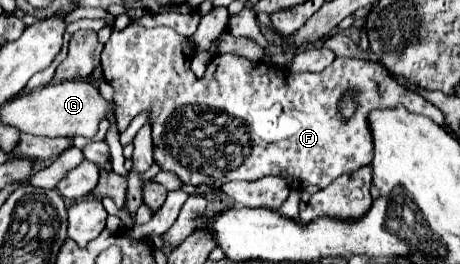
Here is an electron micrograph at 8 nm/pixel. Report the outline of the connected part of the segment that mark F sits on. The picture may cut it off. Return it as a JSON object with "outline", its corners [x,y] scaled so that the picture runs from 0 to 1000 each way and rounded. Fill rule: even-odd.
{"outline":[[[280,91],[272,114],[246,121],[241,144],[233,152],[233,167],[224,174],[224,197],[220,197],[220,242],[228,250],[228,303],[237,303],[237,318],[250,341],[250,402],[254,402],[250,439],[254,439],[254,485],[259,485],[259,500],[272,500],[272,485],[285,470],[285,455],[302,424],[320,417],[324,424],[320,462],[328,470],[328,515],[333,515],[333,598],[337,598],[337,614],[346,621],[350,644],[380,659],[398,697],[424,697],[424,705],[428,697],[459,697],[467,712],[480,712],[485,697],[493,697],[502,682],[554,689],[554,682],[576,674],[576,667],[611,667],[611,674],[624,682],[624,697],[637,720],[654,720],[667,697],[689,697],[689,705],[707,712],[733,667],[763,659],[763,652],[780,644],[785,629],[798,629],[811,606],[811,523],[802,515],[802,462],[798,462],[798,432],[807,417],[876,394],[889,424],[920,432],[920,439],[928,439],[941,462],[950,462],[950,470],[963,477],[963,447],[959,447],[959,424],[950,409],[933,402],[933,386],[924,386],[911,356],[889,356],[889,341],[880,341],[876,326],[863,326],[863,311],[854,311],[850,280],[828,242],[815,242],[815,235],[785,235],[785,227],[763,227],[763,220],[728,220],[724,242],[711,250],[698,280],[676,280],[676,273],[637,280],[637,273],[624,273],[624,265],[611,265],[611,258],[576,250],[567,227],[554,235],[554,227],[537,227],[537,220],[515,212],[515,205],[476,205],[476,212],[463,212],[459,220],[446,288],[441,295],[424,295],[424,280],[415,265],[415,189],[407,174],[411,174],[407,144],[393,144],[376,106],[315,106],[307,91]],[[759,333],[772,333],[780,348],[776,356],[776,424],[767,432],[767,447],[759,462],[750,462],[741,447],[741,432],[737,432],[733,394],[737,394],[741,364],[750,356],[750,341],[759,341]]]}

